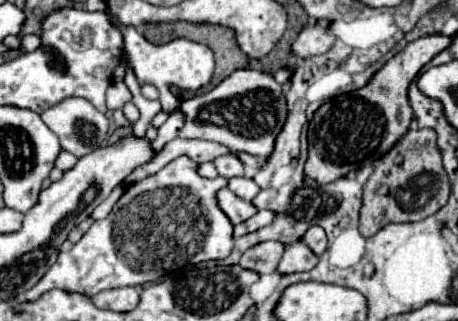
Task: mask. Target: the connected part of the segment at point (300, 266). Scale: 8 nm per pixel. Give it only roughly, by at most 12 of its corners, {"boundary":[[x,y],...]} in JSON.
{"boundary":[[299,240],[285,248],[277,272],[307,272],[317,256]]}

